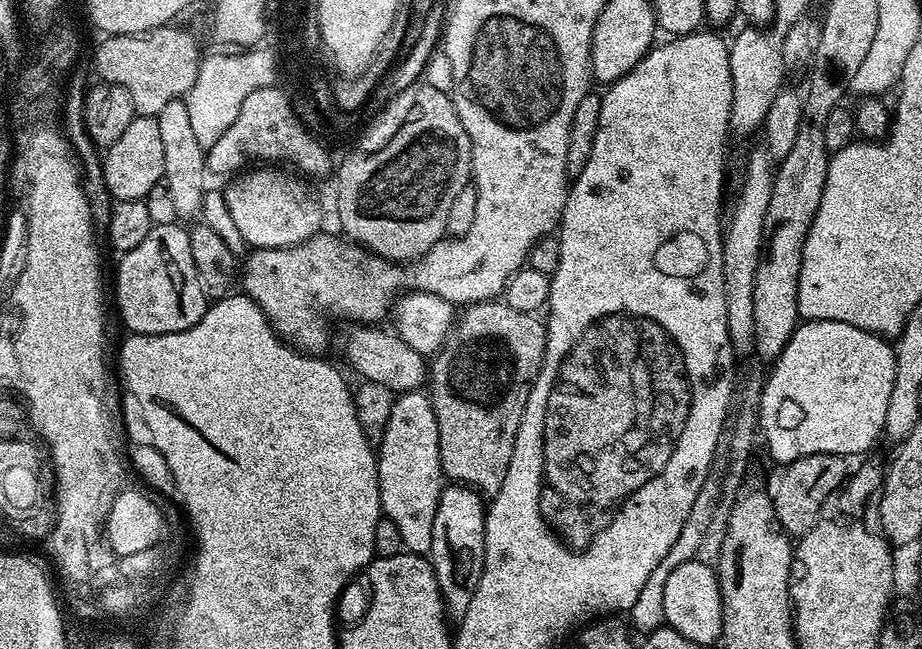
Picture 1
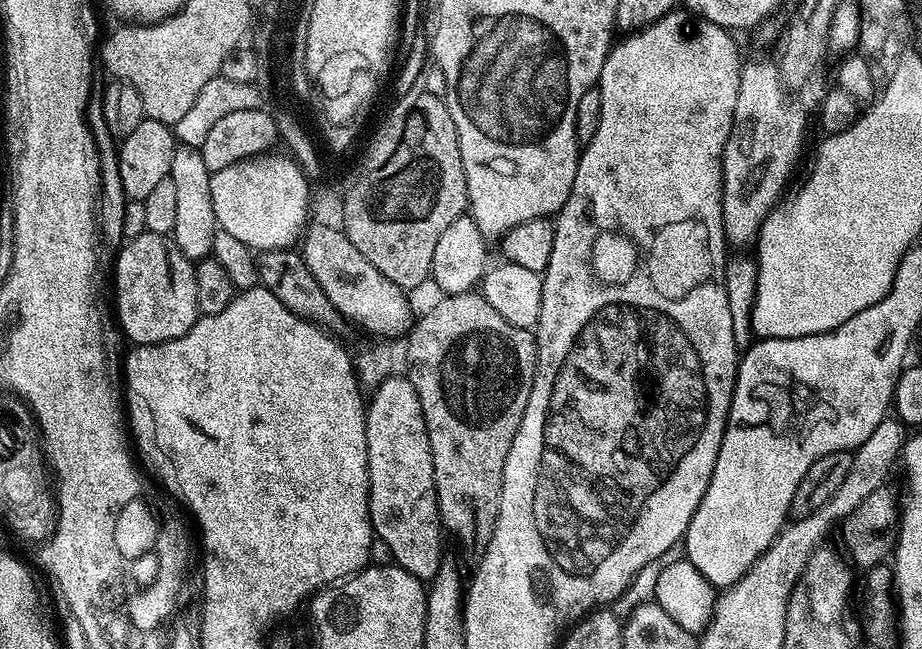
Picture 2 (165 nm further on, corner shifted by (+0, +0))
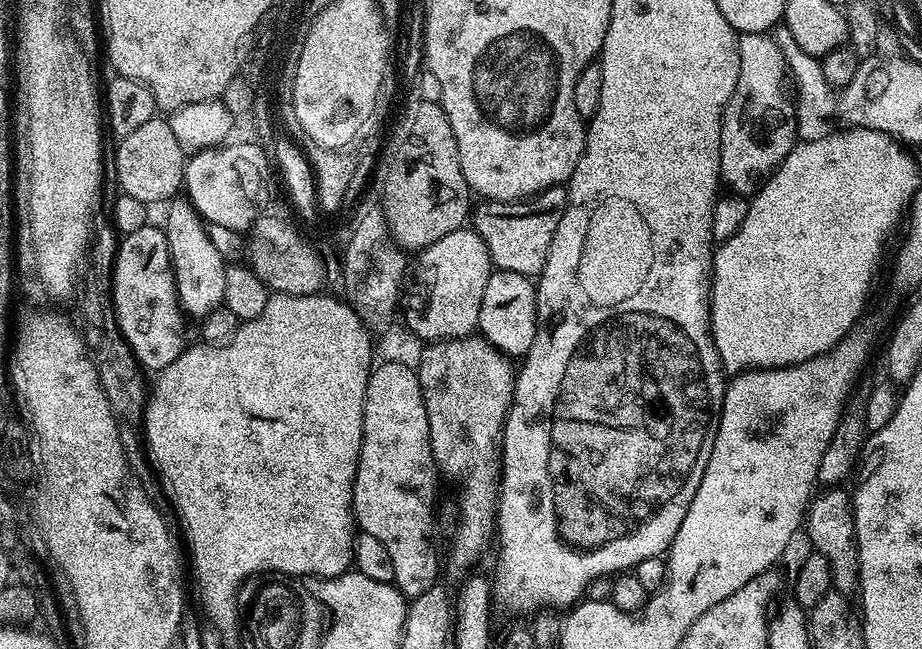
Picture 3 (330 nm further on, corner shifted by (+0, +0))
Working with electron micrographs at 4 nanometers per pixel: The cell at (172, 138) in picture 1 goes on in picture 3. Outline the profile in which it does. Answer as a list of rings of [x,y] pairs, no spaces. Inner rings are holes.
[[[173,199],[167,208],[168,224],[165,223],[163,229],[172,255],[172,269],[180,307],[189,317],[203,318],[223,305],[226,290],[226,258],[214,250],[214,245],[204,229],[205,221],[187,199]]]

